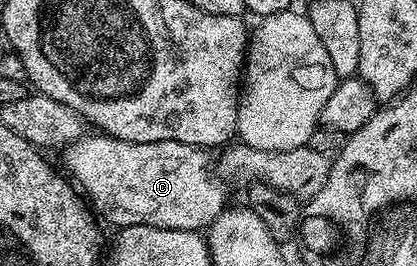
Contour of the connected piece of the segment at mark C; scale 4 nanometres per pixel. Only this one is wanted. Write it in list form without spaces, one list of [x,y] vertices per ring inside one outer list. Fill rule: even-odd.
[[[83,135],[66,146],[65,172],[114,227],[147,225],[206,231],[227,208],[227,186],[212,168],[212,157],[205,148],[175,141],[132,143],[105,135],[93,136]]]

